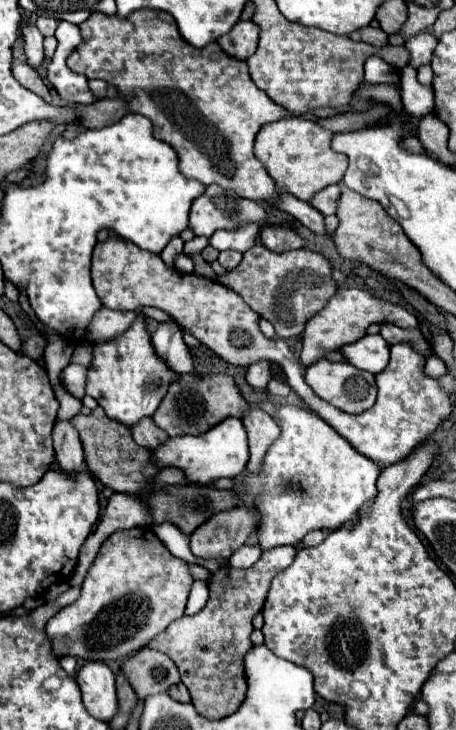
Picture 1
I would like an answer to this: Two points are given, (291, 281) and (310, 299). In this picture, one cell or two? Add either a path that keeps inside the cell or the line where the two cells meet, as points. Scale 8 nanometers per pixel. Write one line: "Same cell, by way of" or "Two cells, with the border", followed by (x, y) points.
Same cell, by way of (309, 296)

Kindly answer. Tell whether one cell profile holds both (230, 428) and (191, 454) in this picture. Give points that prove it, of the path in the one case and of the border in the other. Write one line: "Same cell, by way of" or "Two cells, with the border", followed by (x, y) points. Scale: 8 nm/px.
Same cell, by way of (221, 450)

